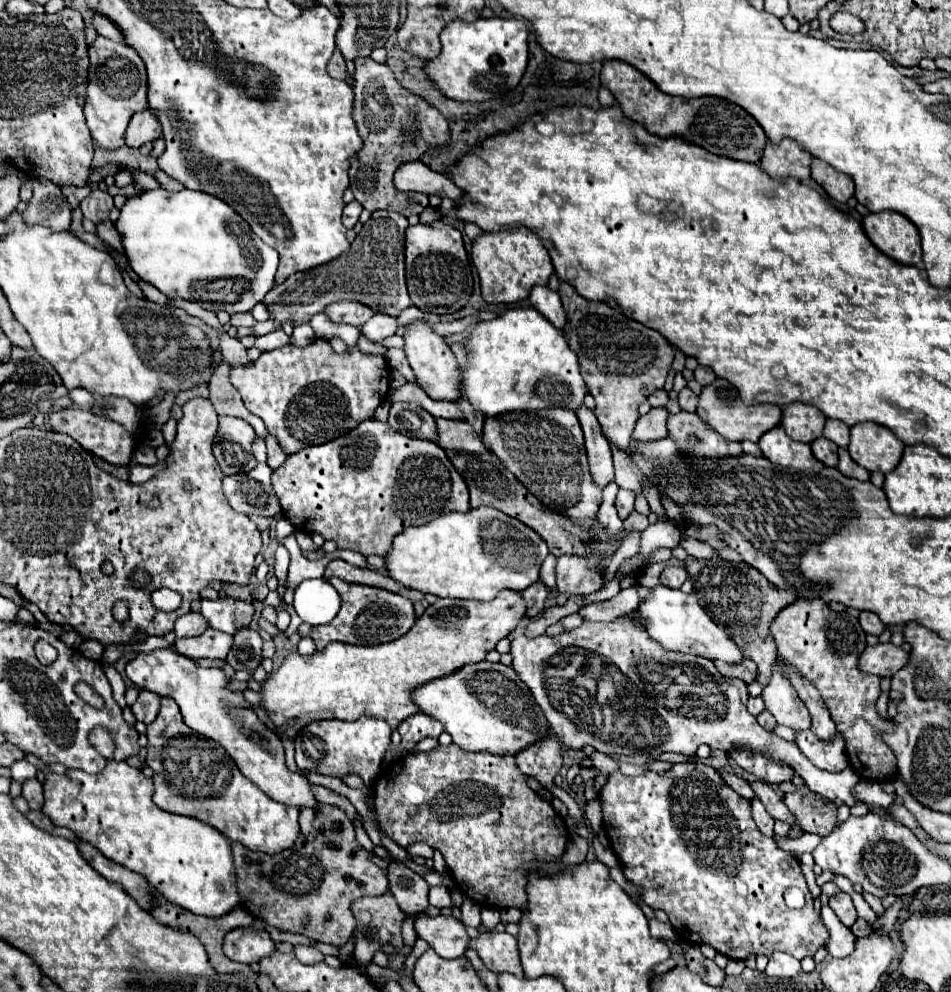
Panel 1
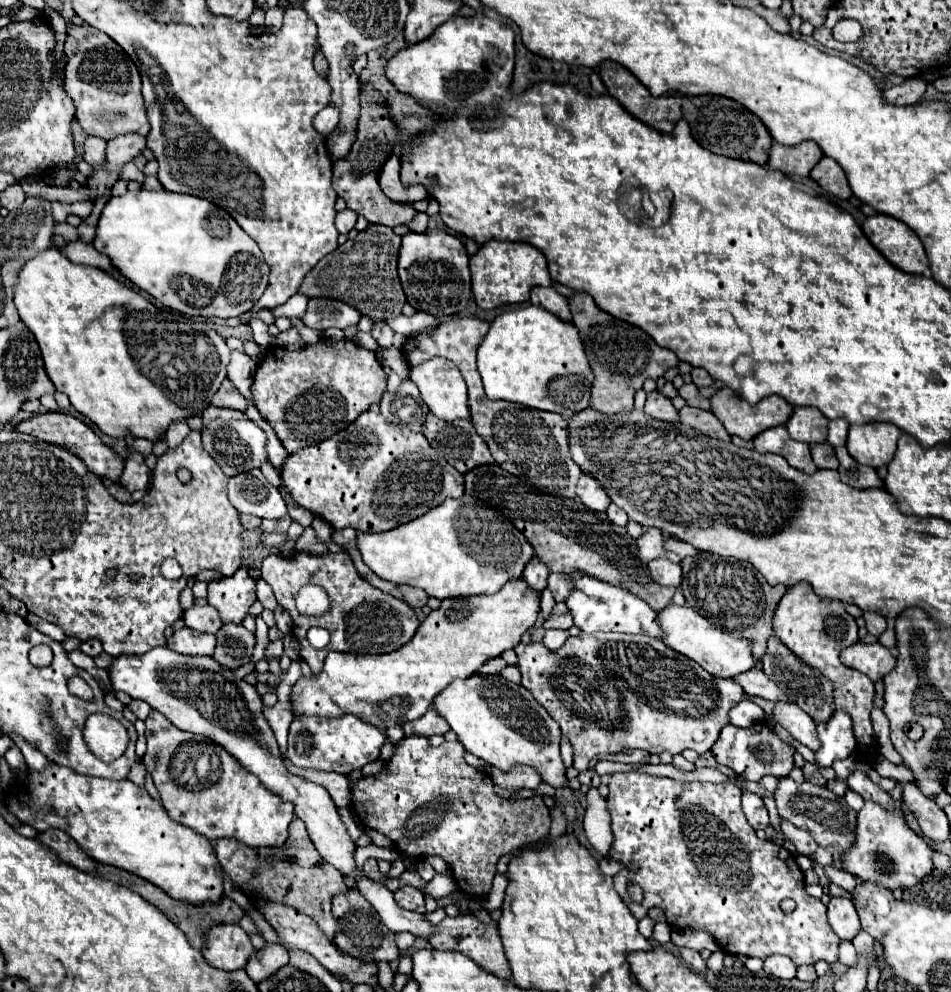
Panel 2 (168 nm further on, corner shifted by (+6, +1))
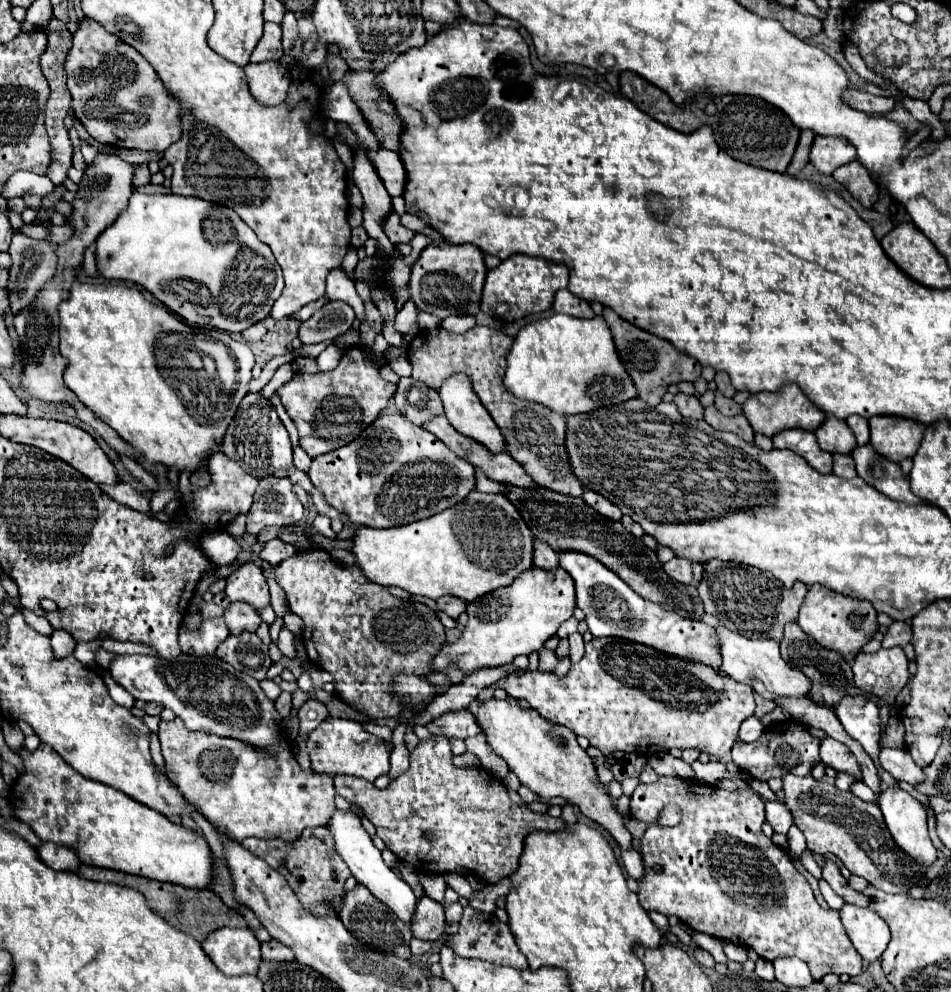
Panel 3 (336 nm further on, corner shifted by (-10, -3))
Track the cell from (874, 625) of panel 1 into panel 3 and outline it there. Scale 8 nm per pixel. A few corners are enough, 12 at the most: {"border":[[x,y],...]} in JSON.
{"border":[[892,622],[882,648],[904,646],[912,638],[906,622]]}

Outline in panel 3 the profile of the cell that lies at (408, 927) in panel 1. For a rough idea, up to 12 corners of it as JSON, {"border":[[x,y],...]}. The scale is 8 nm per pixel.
{"border":[[410,940],[412,954],[422,956],[430,952],[434,942]]}

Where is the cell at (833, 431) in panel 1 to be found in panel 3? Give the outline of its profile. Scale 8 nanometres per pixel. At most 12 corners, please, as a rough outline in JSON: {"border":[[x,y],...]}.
{"border":[[862,416],[846,418],[858,444],[868,444],[868,420]]}

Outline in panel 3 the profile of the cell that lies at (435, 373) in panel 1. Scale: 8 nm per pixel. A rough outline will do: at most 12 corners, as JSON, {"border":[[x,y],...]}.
{"border":[[466,374],[438,390],[448,422],[492,452],[504,438]]}

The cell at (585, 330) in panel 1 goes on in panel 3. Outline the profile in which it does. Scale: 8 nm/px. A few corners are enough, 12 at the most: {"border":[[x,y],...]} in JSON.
{"border":[[602,316],[636,398],[662,402],[670,384],[694,382],[702,366],[670,342]]}

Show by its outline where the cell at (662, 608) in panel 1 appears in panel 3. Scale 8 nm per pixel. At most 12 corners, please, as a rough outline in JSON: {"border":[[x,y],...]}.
{"border":[[716,626],[720,672],[766,700],[808,694],[770,638]]}

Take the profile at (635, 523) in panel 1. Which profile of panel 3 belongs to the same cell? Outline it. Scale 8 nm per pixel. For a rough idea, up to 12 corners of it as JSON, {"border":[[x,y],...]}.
{"border":[[506,484],[536,540],[596,558],[642,598],[698,620],[692,584],[582,498]]}

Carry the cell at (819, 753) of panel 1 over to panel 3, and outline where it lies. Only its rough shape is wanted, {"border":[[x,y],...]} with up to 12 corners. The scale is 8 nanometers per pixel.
{"border":[[844,698],[836,716],[874,760],[885,787],[899,786],[879,763],[880,716],[874,702]]}

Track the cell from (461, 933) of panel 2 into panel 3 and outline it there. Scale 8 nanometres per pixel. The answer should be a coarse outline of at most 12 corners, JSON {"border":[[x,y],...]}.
{"border":[[464,908],[454,954],[528,968],[508,924]]}

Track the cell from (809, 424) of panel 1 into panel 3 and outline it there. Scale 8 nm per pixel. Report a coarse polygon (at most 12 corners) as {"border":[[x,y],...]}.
{"border":[[826,418],[814,430],[822,450],[850,454],[856,438],[844,420]]}

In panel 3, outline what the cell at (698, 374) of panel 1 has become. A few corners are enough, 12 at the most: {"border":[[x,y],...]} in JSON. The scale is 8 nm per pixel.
{"border":[[716,372],[716,388],[724,396],[732,398],[736,394],[724,372]]}

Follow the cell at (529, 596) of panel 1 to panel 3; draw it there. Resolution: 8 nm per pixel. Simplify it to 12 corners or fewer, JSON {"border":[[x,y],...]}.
{"border":[[536,540],[534,566],[556,570],[558,552]]}

